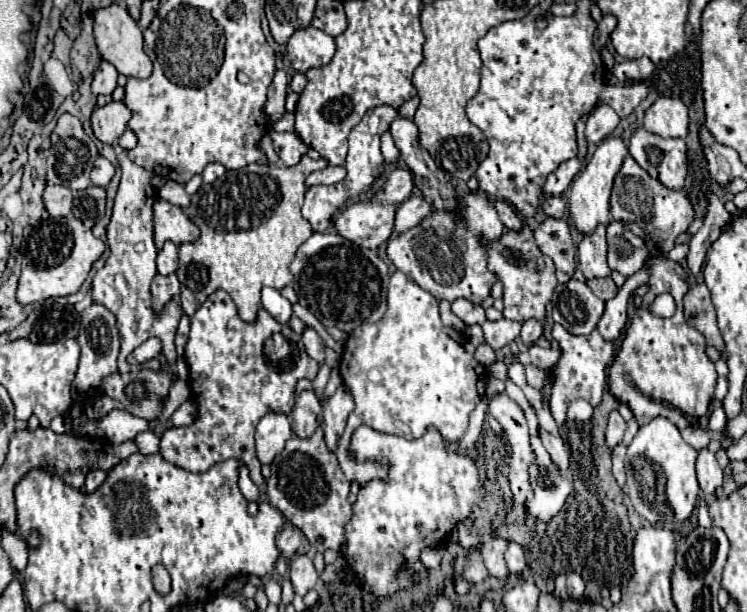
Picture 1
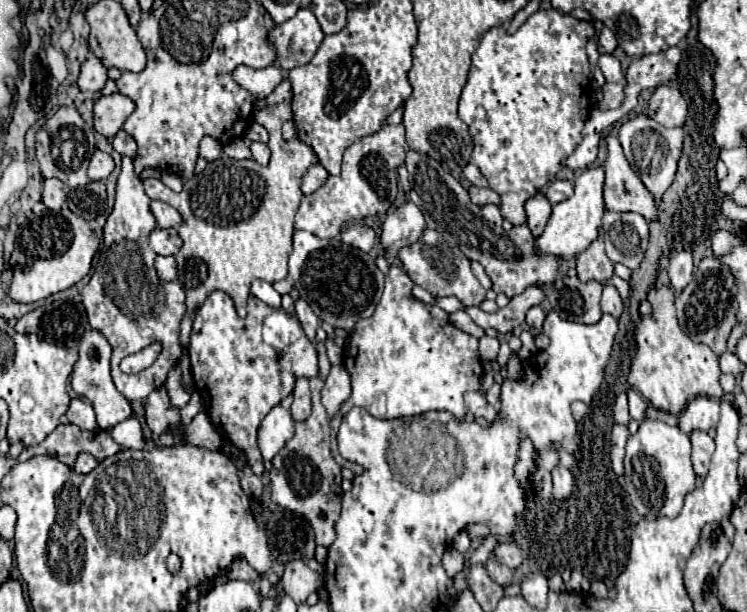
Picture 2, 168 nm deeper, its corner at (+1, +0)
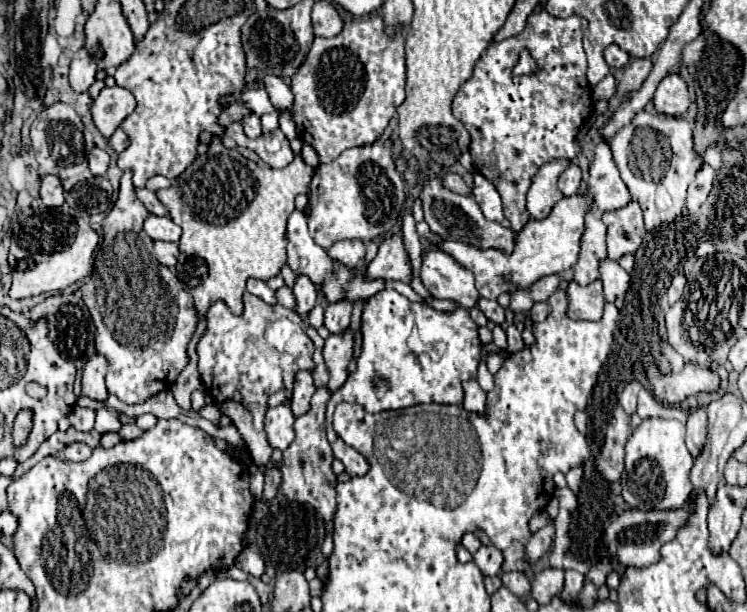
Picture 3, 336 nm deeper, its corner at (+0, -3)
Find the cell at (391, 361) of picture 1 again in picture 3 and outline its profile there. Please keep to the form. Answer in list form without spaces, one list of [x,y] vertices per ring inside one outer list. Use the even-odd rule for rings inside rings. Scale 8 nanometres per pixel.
[[[394,289],[378,291],[368,299],[362,313],[362,337],[356,371],[338,391],[332,393],[326,409],[328,441],[334,449],[334,457],[344,463],[350,477],[364,475],[368,471],[368,461],[364,457],[354,457],[354,449],[340,441],[334,433],[332,413],[338,403],[360,403],[366,411],[374,413],[404,409],[418,403],[458,405],[464,397],[462,383],[476,379],[482,349],[478,325],[470,319],[466,309],[458,307],[454,311],[436,311],[428,305],[408,301]]]

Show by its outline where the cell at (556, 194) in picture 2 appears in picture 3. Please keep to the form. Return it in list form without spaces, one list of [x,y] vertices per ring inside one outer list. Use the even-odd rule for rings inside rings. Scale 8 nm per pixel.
[[[570,165],[566,169],[566,173],[562,173],[562,177],[558,179],[558,187],[566,197],[572,197],[572,195],[576,195],[576,191],[580,187],[580,181],[582,181],[580,167],[578,165]]]

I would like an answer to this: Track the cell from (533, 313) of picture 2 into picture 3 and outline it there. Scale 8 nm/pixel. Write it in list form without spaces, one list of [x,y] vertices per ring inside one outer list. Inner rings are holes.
[[[534,303],[534,307],[530,309],[530,317],[532,321],[544,321],[550,313],[550,305],[548,303]]]

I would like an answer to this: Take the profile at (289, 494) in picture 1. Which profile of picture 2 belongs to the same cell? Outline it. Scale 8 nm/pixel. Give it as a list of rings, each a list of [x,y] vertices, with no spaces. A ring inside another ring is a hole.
[[[319,376],[309,380],[313,394],[313,414],[305,422],[295,422],[295,436],[273,458],[271,468],[271,500],[285,510],[305,516],[315,532],[315,542],[329,548],[335,540],[335,522],[341,516],[341,468],[329,450],[329,418],[321,404],[321,388],[325,380]],[[307,460],[307,462],[305,462]],[[307,484],[307,490],[305,490]]]

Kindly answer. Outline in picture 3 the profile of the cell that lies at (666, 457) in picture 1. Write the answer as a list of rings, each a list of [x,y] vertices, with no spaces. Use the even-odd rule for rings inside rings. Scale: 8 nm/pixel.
[[[644,419],[626,443],[624,473],[622,473],[622,497],[636,509],[676,509],[682,507],[690,493],[690,469],[692,455],[684,443],[686,427],[674,419]]]

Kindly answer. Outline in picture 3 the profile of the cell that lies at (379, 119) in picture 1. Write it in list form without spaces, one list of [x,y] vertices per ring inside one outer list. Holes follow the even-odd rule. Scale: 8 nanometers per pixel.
[[[372,143],[370,147],[352,147],[340,153],[338,159],[334,159],[328,165],[318,165],[314,171],[312,183],[310,183],[310,203],[306,207],[306,219],[312,239],[322,247],[328,249],[334,241],[340,239],[360,239],[366,245],[365,263],[368,265],[377,254],[378,246],[372,241],[380,235],[390,233],[396,223],[398,215],[404,205],[404,179],[394,167],[392,157],[392,145],[390,143]]]

